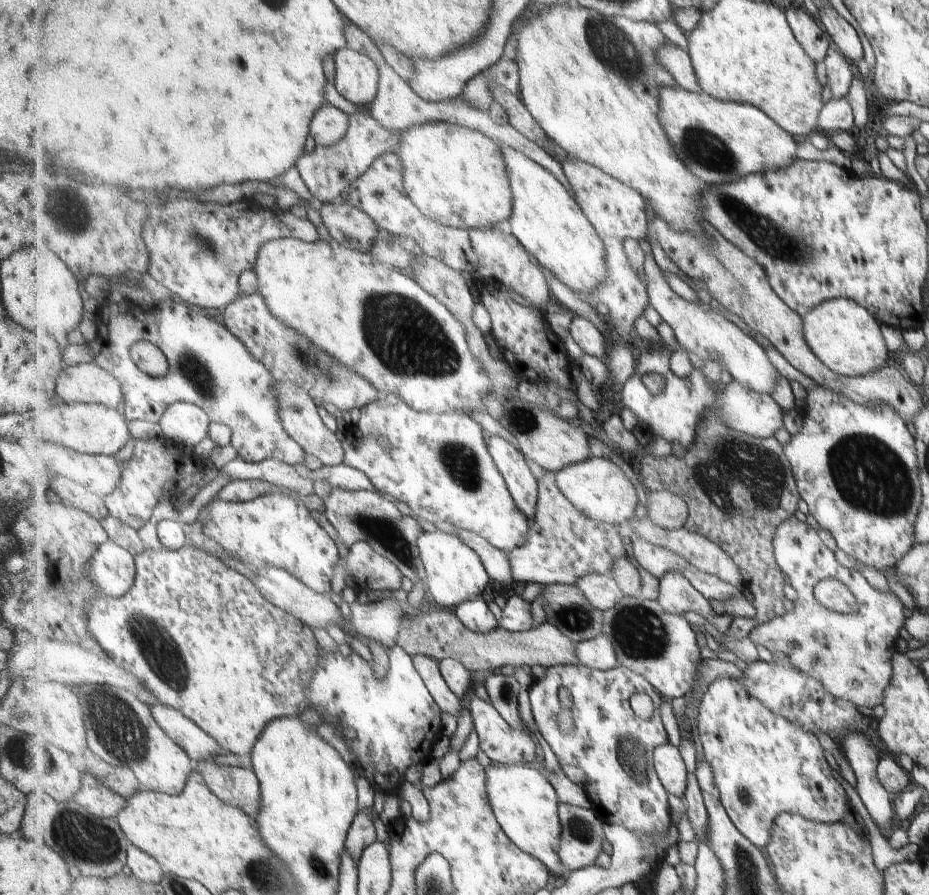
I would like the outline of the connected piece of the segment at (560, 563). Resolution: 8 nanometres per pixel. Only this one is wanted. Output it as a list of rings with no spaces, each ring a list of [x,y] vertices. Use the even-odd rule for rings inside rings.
[[[547,471],[538,479],[538,503],[535,518],[532,520],[532,532],[527,544],[510,553],[514,578],[525,583],[535,582],[543,586],[557,583],[575,585],[578,579],[590,573],[610,574],[619,559],[629,559],[627,546],[615,525],[588,517],[579,510],[559,488],[555,471]]]

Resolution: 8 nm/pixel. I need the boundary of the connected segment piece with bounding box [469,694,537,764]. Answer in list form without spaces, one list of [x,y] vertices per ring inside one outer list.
[[[471,695],[469,714],[473,722],[473,728],[478,735],[479,748],[485,752],[486,756],[495,763],[527,763],[535,764],[537,758],[537,746],[529,736],[528,731],[514,729],[505,720],[504,716],[489,700],[481,700],[479,696]]]

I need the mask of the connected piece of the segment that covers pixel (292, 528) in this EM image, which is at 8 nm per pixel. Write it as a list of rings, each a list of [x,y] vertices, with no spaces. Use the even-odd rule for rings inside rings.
[[[269,492],[248,501],[223,502],[214,497],[202,508],[213,512],[213,520],[207,526],[207,532],[225,550],[259,567],[273,564],[277,568],[285,568],[310,589],[321,592],[321,597],[327,597],[334,590],[343,552],[325,532],[325,528],[321,528],[303,501],[286,495],[286,492]],[[273,556],[277,556],[277,560],[262,560]]]

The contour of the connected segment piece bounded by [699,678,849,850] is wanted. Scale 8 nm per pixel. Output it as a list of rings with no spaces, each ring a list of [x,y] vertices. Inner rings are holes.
[[[718,678],[701,699],[699,732],[705,759],[711,764],[721,800],[729,816],[749,840],[765,850],[772,839],[772,824],[785,811],[801,813],[809,820],[834,823],[843,821],[849,801],[843,784],[835,778],[833,768],[819,738],[793,724],[754,697],[741,681]]]

